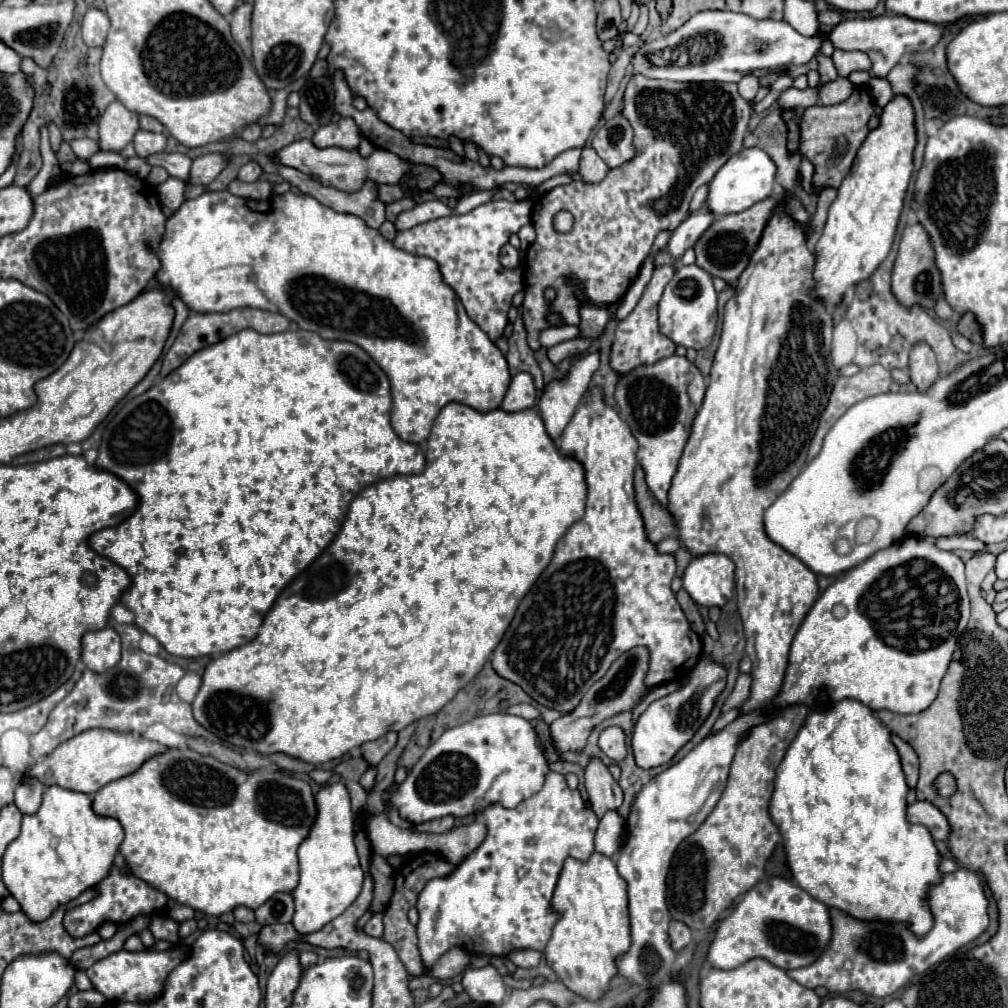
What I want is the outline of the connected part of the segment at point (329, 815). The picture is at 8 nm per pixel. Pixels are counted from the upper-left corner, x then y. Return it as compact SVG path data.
M329 783L317 793L317 819L309 837L299 847L299 885L293 891L293 927L299 935L315 933L339 917L361 893L365 873L353 843L353 811L345 783Z

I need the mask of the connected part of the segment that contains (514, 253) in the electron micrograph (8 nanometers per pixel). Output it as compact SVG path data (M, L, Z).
M507 243L507 245L501 247L501 257L499 257L499 261L501 261L503 267L515 269L517 263L519 263L519 251L517 251L511 243Z

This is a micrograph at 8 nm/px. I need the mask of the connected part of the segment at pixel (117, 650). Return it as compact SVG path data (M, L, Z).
M105 627L83 635L81 661L93 673L101 673L107 671L109 667L115 667L119 659L121 659L121 639L115 629Z

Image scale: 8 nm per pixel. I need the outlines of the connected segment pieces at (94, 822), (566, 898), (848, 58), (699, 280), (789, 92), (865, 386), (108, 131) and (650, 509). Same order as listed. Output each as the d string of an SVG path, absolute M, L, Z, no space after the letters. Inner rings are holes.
M51 785L43 793L39 811L23 815L19 837L7 845L1 859L1 879L31 921L45 921L59 905L107 877L123 841L123 827L113 817L97 815L91 803L87 793Z
M597 851L587 861L567 857L551 899L551 911L559 913L559 921L543 951L549 967L579 997L599 999L617 975L615 957L631 945L625 879L617 873L615 863Z
M835 49L833 51L833 63L837 67L837 73L841 77L847 77L851 71L869 71L871 69L871 61L863 51L841 51Z
M683 265L675 271L673 279L667 283L663 297L657 305L659 331L669 337L675 345L685 349L705 349L717 329L717 291L713 289L711 275L697 265Z
M789 87L785 89L781 95L779 95L779 105L785 107L785 109L797 109L797 111L803 111L811 105L817 105L819 103L819 97L817 97L817 87L815 89L805 89L805 91L799 91L795 87Z
M881 365L865 367L859 373L855 373L853 377L839 377L835 387L833 387L833 391L831 391L829 403L827 403L823 415L821 415L821 423L819 423L813 439L811 439L809 461L821 451L821 443L823 443L823 437L827 435L827 431L833 427L833 423L851 405L855 405L857 401L861 401L865 397L889 391L891 381L893 381L891 373L885 367L881 367Z
M113 101L99 121L99 147L101 151L119 153L127 143L131 143L137 131L139 131L137 113L129 111L123 103Z
M637 471L635 473L635 499L637 499L637 509L643 517L645 523L645 533L651 543L659 543L661 539L673 535L675 531L675 521L669 515L669 511L653 499L645 485L645 473Z

